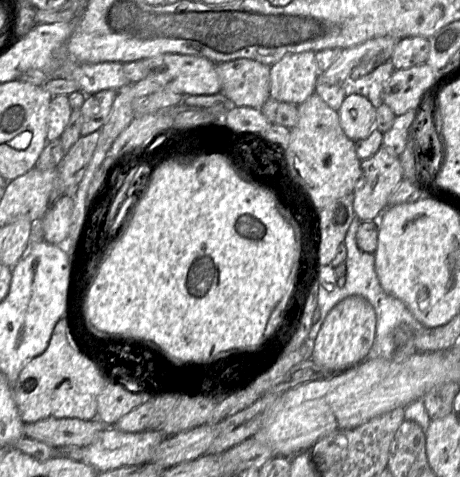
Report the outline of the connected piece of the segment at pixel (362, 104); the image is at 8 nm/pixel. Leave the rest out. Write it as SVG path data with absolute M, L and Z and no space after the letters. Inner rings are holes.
M346 95L338 115L344 133L353 141L367 138L375 129L376 108L363 95Z

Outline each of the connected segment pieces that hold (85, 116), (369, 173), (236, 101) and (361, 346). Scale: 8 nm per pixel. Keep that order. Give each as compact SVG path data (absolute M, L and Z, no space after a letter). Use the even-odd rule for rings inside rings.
M108 89L90 95L81 107L81 136L100 130L110 115L119 89Z
M383 145L371 157L361 160L361 175L353 190L353 207L360 221L379 219L388 206L388 198L403 179L399 157L390 154Z
M252 59L216 64L221 91L232 106L261 107L270 97L270 68Z
M352 295L329 312L311 343L311 359L321 368L339 373L367 359L376 339L377 317L374 307L363 297Z

